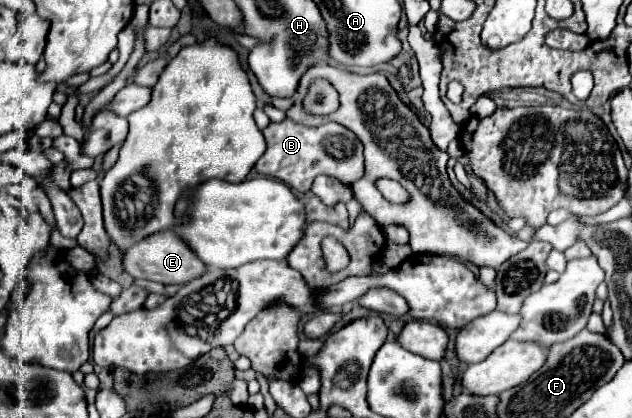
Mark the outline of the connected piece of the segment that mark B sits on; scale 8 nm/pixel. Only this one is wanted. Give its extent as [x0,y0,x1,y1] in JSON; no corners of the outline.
[256,118,364,192]

